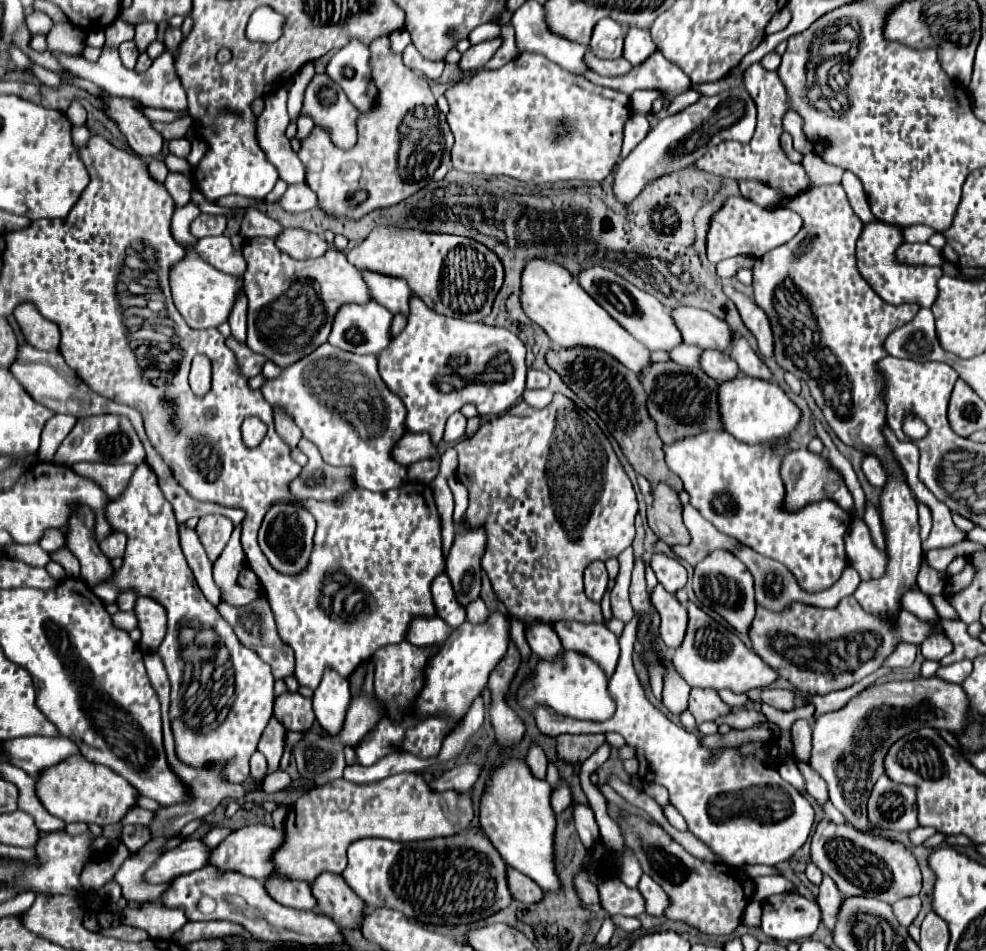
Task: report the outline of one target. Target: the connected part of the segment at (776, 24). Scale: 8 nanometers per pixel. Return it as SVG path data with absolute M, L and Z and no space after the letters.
M784 7L782 11L778 11L778 13L772 17L770 25L766 27L766 33L768 33L768 35L770 35L770 33L776 33L776 31L784 29L788 23L790 23L790 9Z

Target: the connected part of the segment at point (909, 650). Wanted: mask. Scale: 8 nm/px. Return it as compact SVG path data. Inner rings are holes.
M902 643L896 647L896 651L886 659L886 667L910 667L916 659L916 645Z

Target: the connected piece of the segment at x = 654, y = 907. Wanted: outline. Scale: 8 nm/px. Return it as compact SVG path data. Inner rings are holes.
M644 873L638 883L638 891L642 893L642 897L646 901L646 913L654 915L654 917L662 917L670 905L670 899L664 893L664 889Z

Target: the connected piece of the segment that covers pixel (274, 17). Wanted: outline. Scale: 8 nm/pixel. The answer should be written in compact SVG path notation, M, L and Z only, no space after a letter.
M258 7L246 25L246 39L258 43L274 43L282 35L286 19L270 7Z

